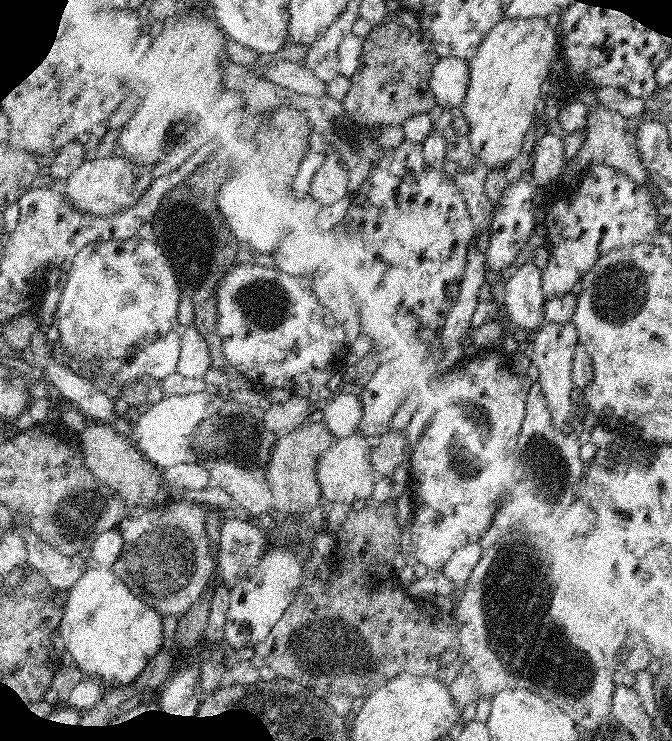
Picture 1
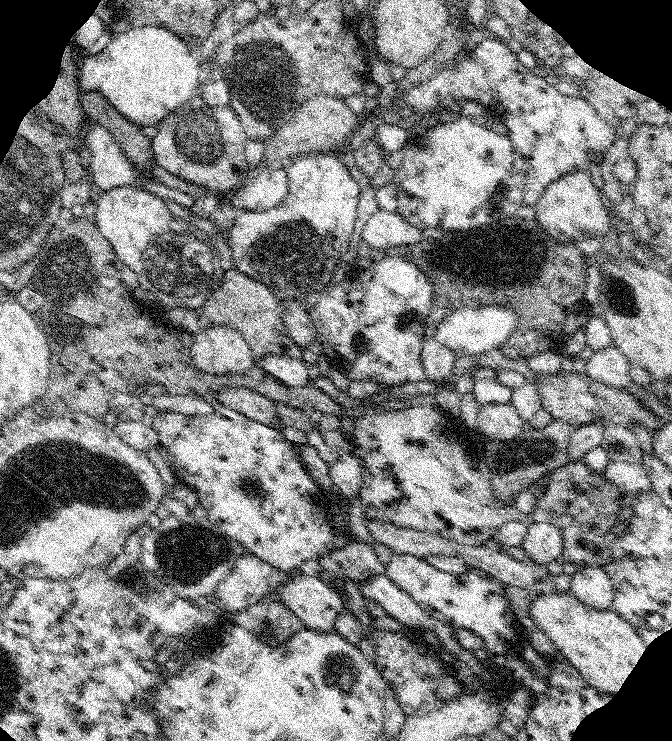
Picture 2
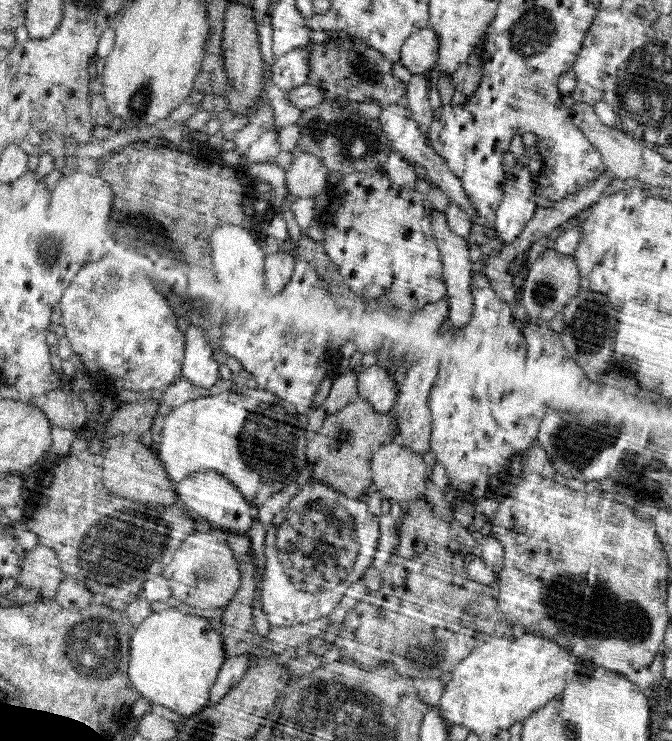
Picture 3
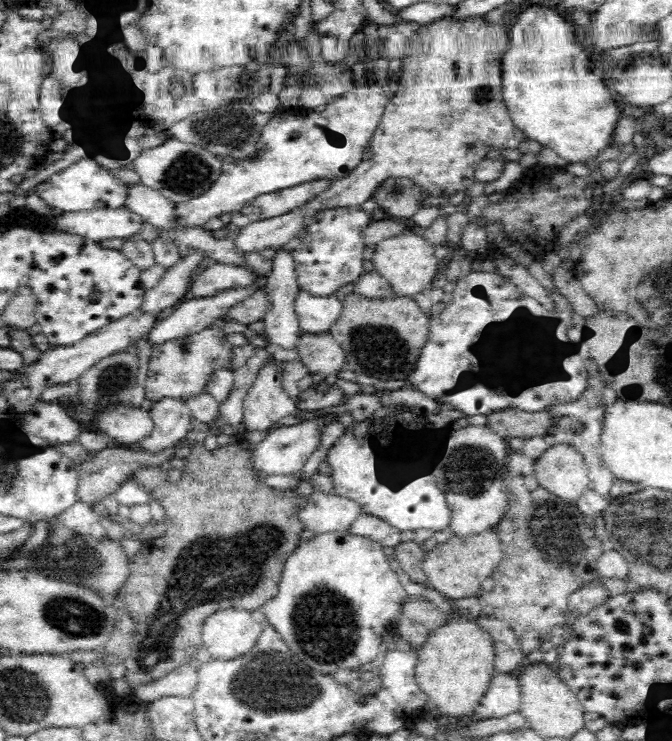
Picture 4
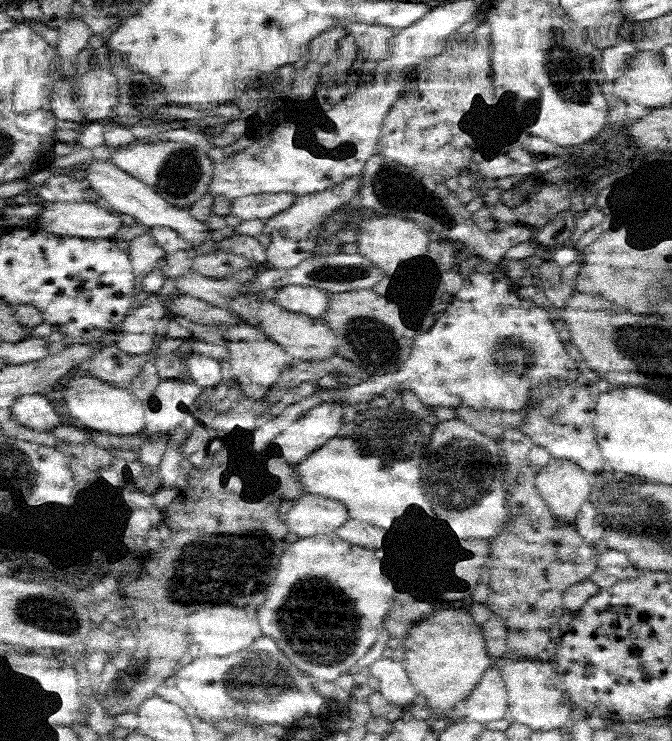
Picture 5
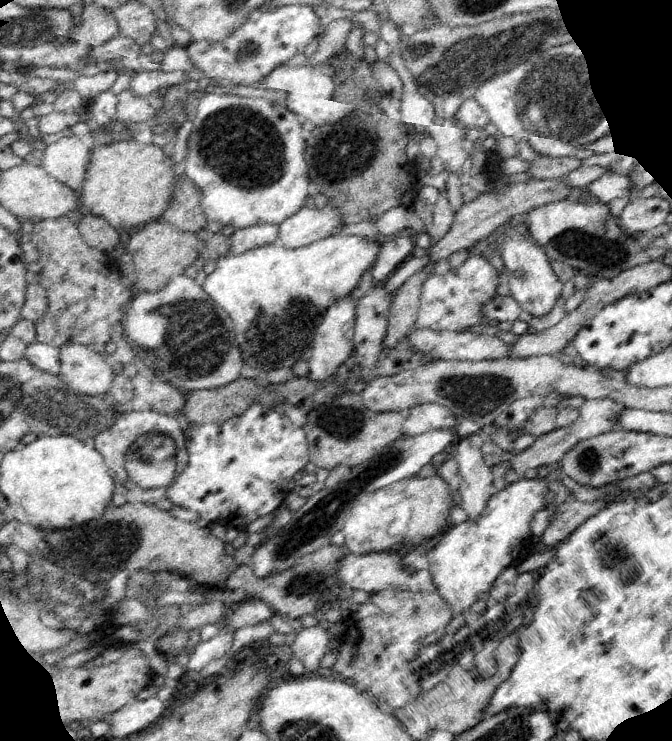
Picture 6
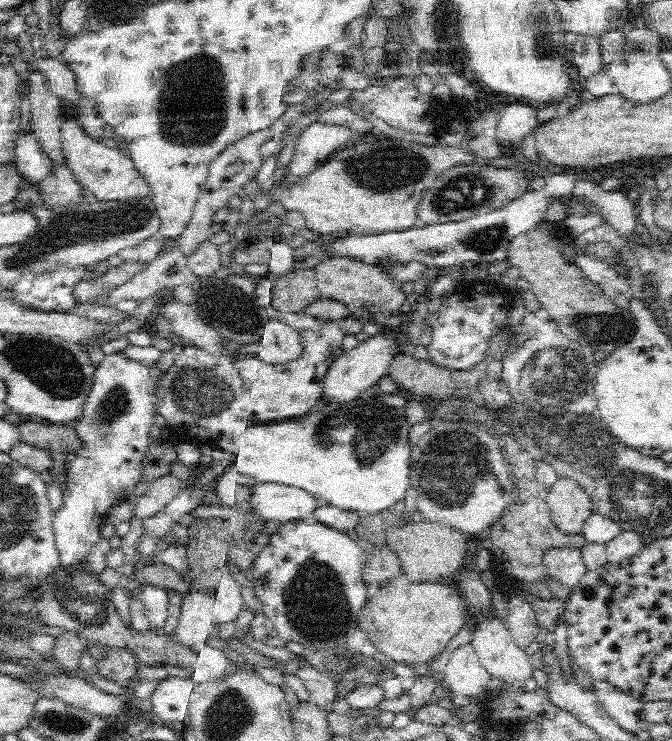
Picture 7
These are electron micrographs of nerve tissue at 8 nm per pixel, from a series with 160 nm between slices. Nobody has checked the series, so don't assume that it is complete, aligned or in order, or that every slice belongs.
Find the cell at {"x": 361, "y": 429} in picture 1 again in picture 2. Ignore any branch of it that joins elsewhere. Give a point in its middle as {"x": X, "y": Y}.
{"x": 346, "y": 472}

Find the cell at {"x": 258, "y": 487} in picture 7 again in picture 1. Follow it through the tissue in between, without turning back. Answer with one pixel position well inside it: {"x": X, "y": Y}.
{"x": 193, "y": 361}

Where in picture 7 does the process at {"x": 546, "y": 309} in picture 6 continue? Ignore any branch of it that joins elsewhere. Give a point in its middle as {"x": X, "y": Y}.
{"x": 115, "y": 422}

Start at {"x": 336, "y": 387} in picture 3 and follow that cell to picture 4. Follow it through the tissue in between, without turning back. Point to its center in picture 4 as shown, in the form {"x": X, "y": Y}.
{"x": 323, "y": 354}

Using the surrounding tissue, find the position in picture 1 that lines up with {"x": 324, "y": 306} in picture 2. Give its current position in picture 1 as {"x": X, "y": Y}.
{"x": 285, "y": 388}

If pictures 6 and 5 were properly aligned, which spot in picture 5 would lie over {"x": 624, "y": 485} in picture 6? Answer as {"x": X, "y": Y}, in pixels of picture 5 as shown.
{"x": 155, "y": 135}

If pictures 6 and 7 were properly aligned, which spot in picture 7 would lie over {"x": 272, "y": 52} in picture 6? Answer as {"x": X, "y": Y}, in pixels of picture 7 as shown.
{"x": 224, "y": 651}

